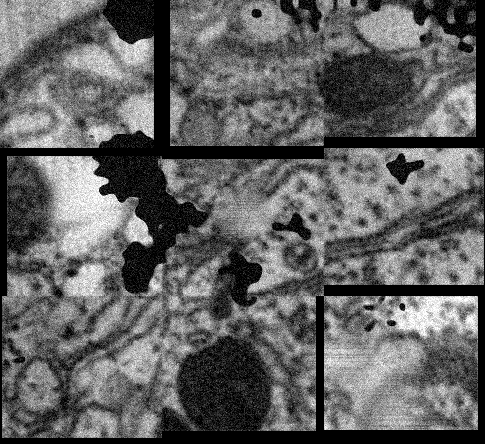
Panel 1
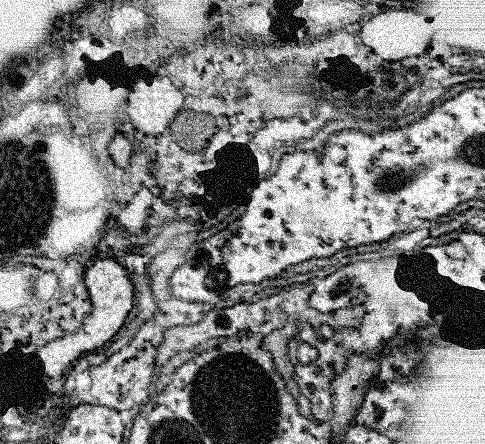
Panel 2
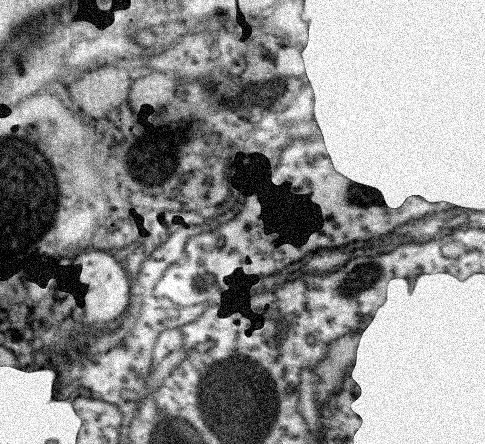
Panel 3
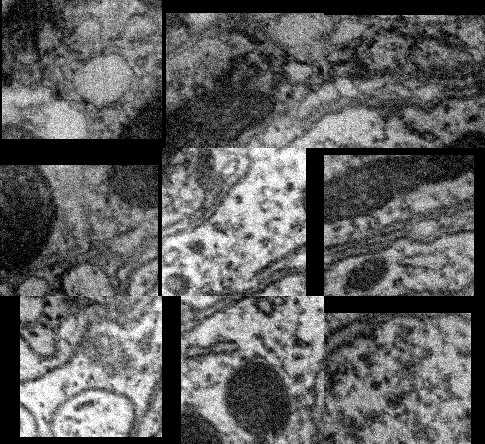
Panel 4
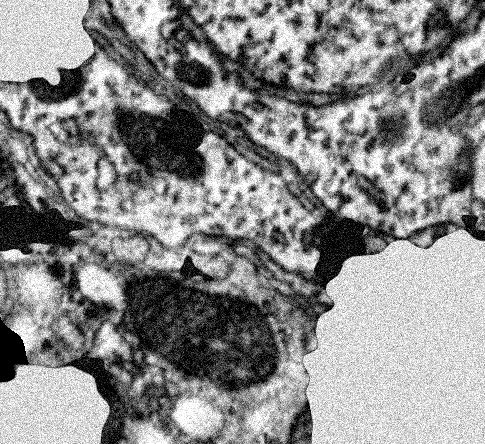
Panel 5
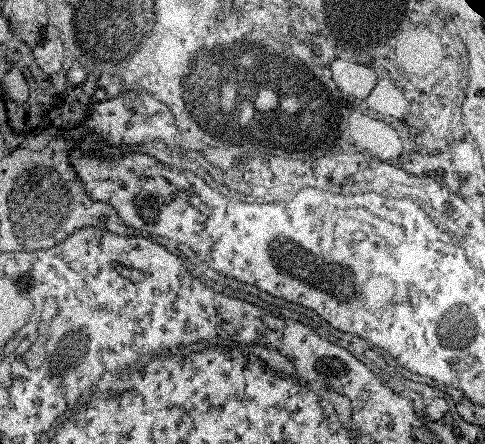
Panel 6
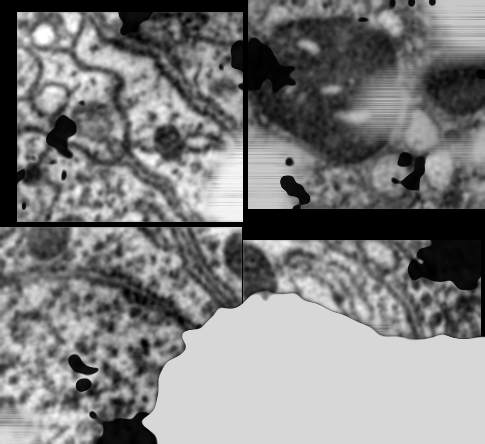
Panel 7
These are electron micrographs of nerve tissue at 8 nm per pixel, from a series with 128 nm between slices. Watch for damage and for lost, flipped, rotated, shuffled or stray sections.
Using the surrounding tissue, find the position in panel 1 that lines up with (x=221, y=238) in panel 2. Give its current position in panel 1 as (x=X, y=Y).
(x=221, y=249)

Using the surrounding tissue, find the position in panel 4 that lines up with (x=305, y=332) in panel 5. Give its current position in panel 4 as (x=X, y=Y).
(x=112, y=234)

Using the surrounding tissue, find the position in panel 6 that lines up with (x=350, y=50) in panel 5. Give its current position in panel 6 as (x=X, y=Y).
(x=162, y=408)

